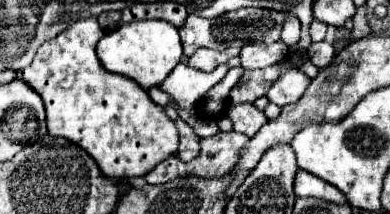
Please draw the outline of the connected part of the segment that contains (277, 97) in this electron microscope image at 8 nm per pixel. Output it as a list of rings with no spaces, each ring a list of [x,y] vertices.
[[[286,68],[282,70],[282,74],[274,80],[274,84],[268,90],[268,100],[278,104],[278,106],[286,106],[292,102],[298,102],[300,96],[304,94],[304,90],[308,88],[310,78],[306,74],[302,74],[296,68]]]

